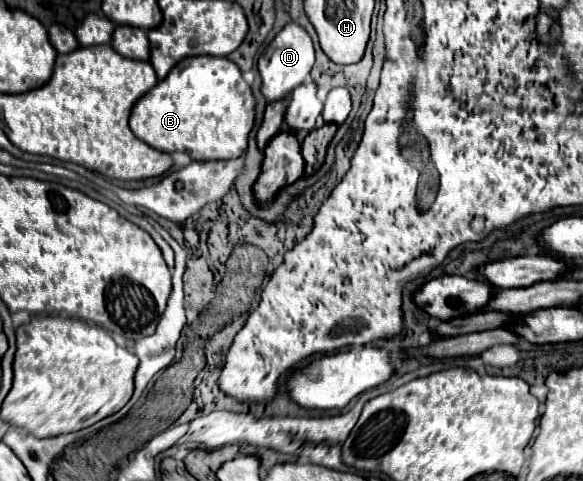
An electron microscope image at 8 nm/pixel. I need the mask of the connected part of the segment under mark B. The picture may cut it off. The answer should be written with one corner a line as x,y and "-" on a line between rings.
186,57
182,59
166,79
158,81
144,97
140,97
130,111
130,129
144,143
158,151
182,151
194,161
216,161
216,159
236,159
242,155
248,143
248,133
254,125
254,97
250,87
244,83
240,69
226,57

